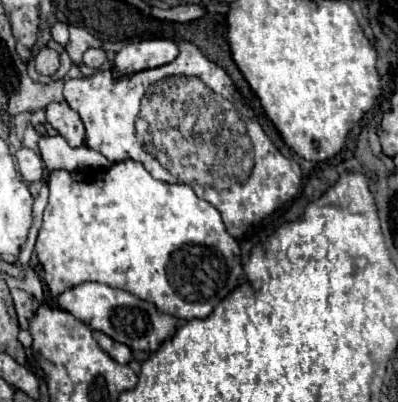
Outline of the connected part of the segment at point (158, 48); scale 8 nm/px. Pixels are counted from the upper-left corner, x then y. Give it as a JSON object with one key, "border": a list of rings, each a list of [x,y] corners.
{"border":[[[142,40],[124,46],[114,58],[114,72],[138,72],[172,62],[178,56],[178,44],[172,40]]]}

